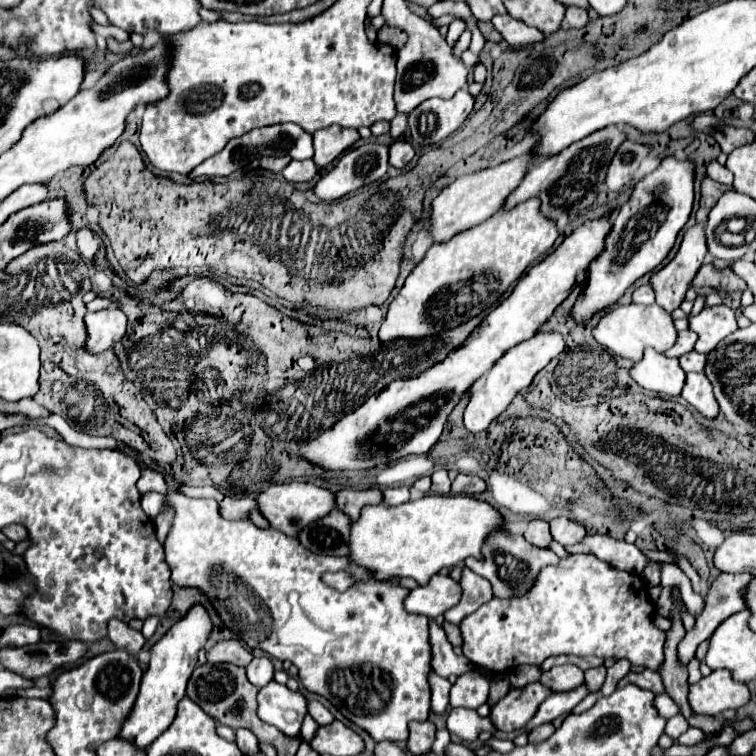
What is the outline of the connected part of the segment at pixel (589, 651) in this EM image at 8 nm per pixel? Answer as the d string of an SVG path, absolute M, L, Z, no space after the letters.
M579 553L561 559L559 565L543 567L541 575L537 575L537 583L533 583L525 595L513 599L493 597L473 615L467 615L459 623L463 637L461 649L473 665L483 667L491 675L503 675L519 665L541 665L547 657L553 655L629 659L631 665L643 665L651 671L657 671L663 663L665 633L653 623L653 617L655 605L649 599L647 585L641 575L619 571L591 553Z

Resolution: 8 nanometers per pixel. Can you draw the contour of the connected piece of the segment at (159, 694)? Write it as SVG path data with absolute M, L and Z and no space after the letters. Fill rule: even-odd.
M195 605L151 647L151 661L147 671L143 673L137 701L133 705L133 711L129 713L129 719L125 719L125 723L121 725L117 739L131 741L137 749L147 749L173 723L177 703L185 697L185 685L197 665L197 653L205 647L211 629L213 623L205 607Z

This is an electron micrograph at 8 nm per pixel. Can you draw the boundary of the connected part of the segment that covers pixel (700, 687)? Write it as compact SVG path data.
M713 671L689 687L689 705L697 715L719 715L725 709L739 709L749 701L745 683L733 681L729 671Z

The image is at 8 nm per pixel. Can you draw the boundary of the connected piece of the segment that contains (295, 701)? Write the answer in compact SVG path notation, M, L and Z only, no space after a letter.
M275 681L267 683L257 693L257 717L263 723L277 727L287 737L297 737L303 717L307 715L307 701L299 691L289 691Z

